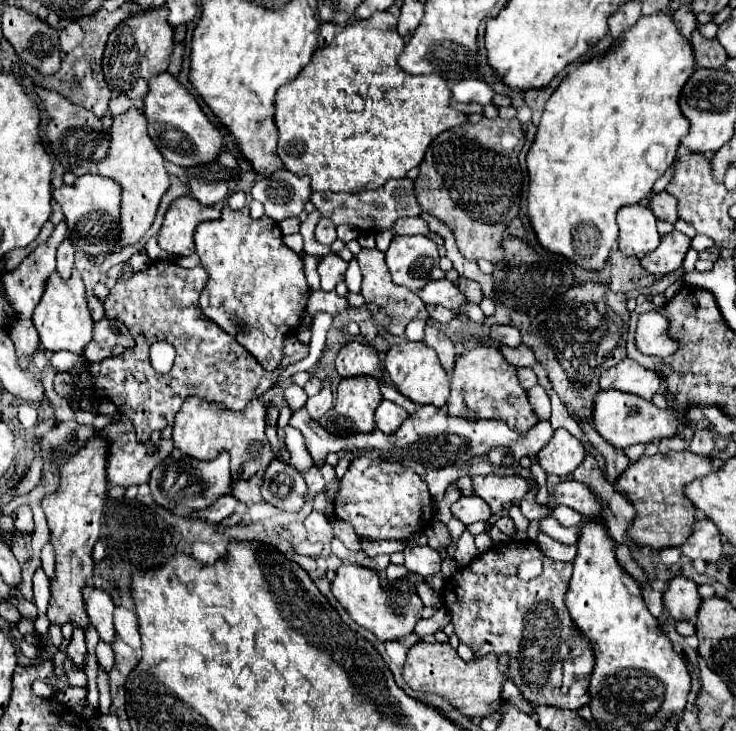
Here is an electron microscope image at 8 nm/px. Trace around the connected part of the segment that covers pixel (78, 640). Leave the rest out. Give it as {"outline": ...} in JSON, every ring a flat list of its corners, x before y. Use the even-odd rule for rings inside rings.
{"outline":[[73,625,73,639,65,651,65,655,75,663,75,667,79,671,83,671,83,665,85,665,85,655,87,655,87,649,85,649,85,633,83,629,79,629,77,625]]}

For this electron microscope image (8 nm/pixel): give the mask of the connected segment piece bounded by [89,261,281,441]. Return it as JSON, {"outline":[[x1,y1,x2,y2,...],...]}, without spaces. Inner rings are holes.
{"outline":[[153,261,145,271,135,273,129,281,119,281,105,299,105,317,119,319,127,325,135,347,117,357,91,363,95,389,101,389,117,405,117,409,133,419,137,437,149,441,155,431,173,425,175,413,189,395,223,403,233,411,241,411,251,399,269,391,281,371,265,371,257,359,247,353,235,339,203,317,199,295,209,275,203,265,185,269,171,261],[155,341,171,343,177,351,173,369,165,375,151,371,149,345]]}

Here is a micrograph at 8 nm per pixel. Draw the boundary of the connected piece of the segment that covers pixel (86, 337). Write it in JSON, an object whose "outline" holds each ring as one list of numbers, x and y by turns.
{"outline":[[77,269,71,273,69,281,63,281,57,271,47,279,43,299,33,313,33,325,37,327,39,339,47,351,57,353,57,351,65,349,75,355,83,355,83,349,93,339,95,323,93,323,91,311,87,307,87,291,85,291,85,285,83,285]]}

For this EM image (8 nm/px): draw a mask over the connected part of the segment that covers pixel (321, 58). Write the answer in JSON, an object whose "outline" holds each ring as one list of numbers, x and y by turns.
{"outline":[[375,13,365,21,355,21,349,23,341,33,337,33,335,41,323,49,317,49,311,63,297,75,297,79,293,79,291,83,279,87,277,95,275,95,275,123,279,129,279,147,277,153,285,165,287,171,295,173,295,175,309,175,311,177,311,189,313,191,347,191,347,193,355,193,355,191,363,191,363,189,379,189,383,183,387,183,389,179,401,179,407,175,409,169,417,167,423,161,423,155,427,151,427,147,431,145,431,141,441,135,447,129,459,127,463,123,469,121,469,117,465,113,455,111,449,103,451,103,451,91,447,89,447,81,440,75,409,75,405,73,399,65,397,59,405,49,405,39,397,33,397,17,393,13]]}

